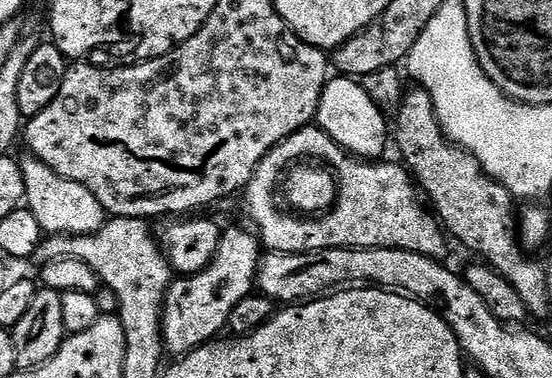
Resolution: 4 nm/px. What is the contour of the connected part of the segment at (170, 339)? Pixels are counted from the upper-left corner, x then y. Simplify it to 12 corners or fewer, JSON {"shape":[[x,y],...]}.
{"shape":[[222,231],[199,274],[172,281],[163,348],[182,356],[218,339],[253,294],[261,242]]}

